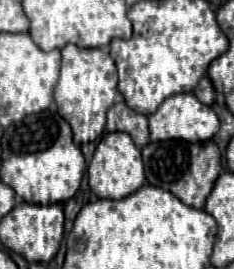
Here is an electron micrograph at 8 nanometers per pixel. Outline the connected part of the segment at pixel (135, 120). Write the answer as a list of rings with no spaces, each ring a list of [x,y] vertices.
[[[124,101],[116,103],[110,111],[108,111],[108,123],[106,123],[108,131],[126,131],[136,147],[144,147],[150,139],[148,139],[148,117],[142,113],[132,111]]]

